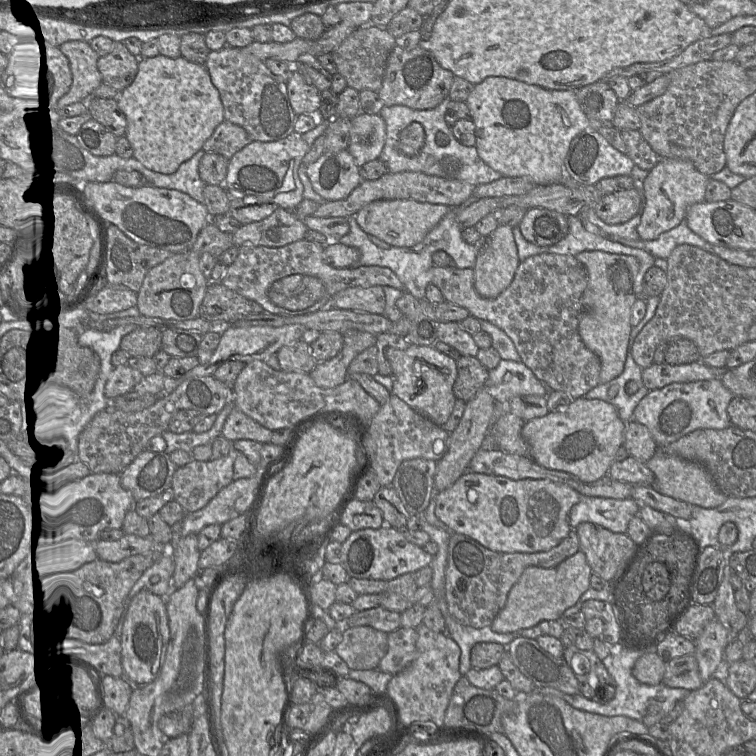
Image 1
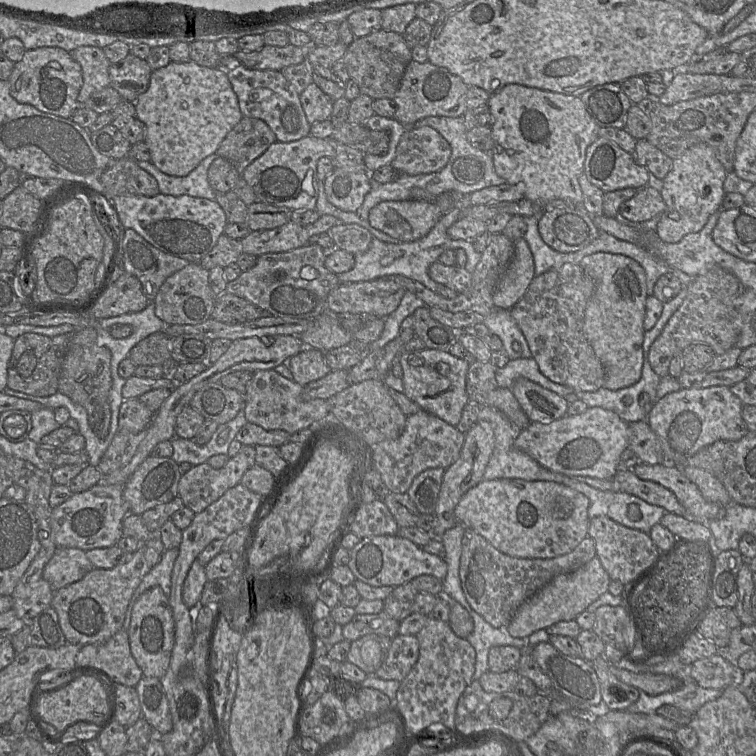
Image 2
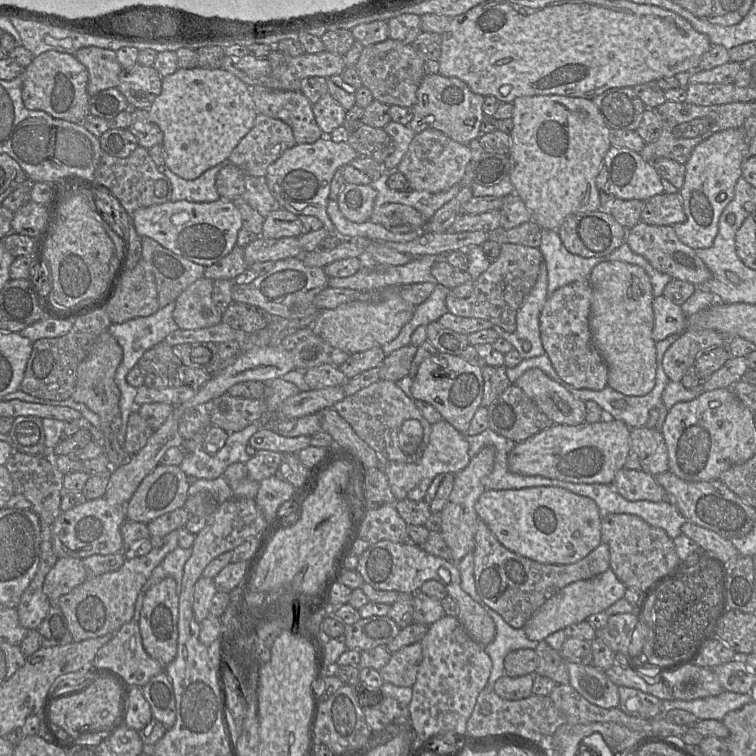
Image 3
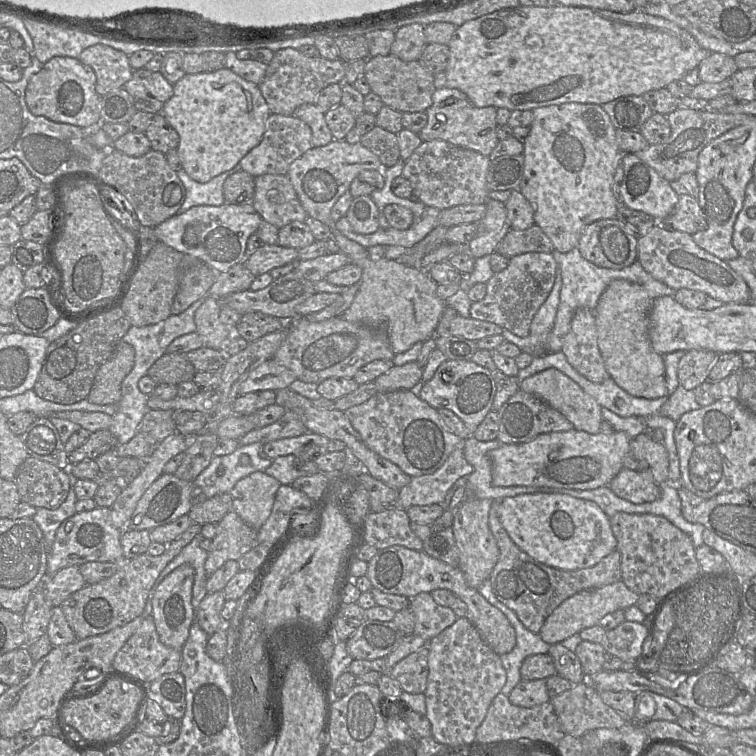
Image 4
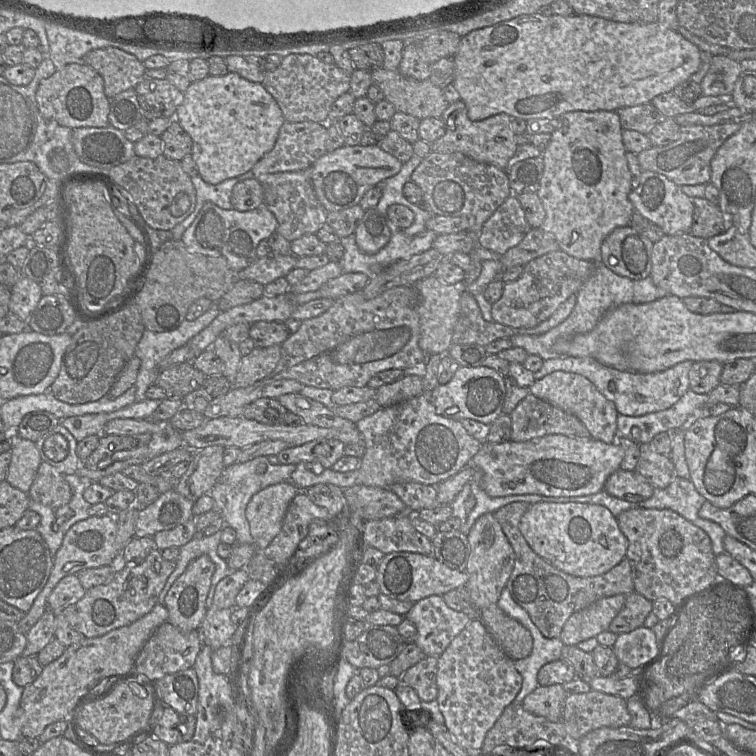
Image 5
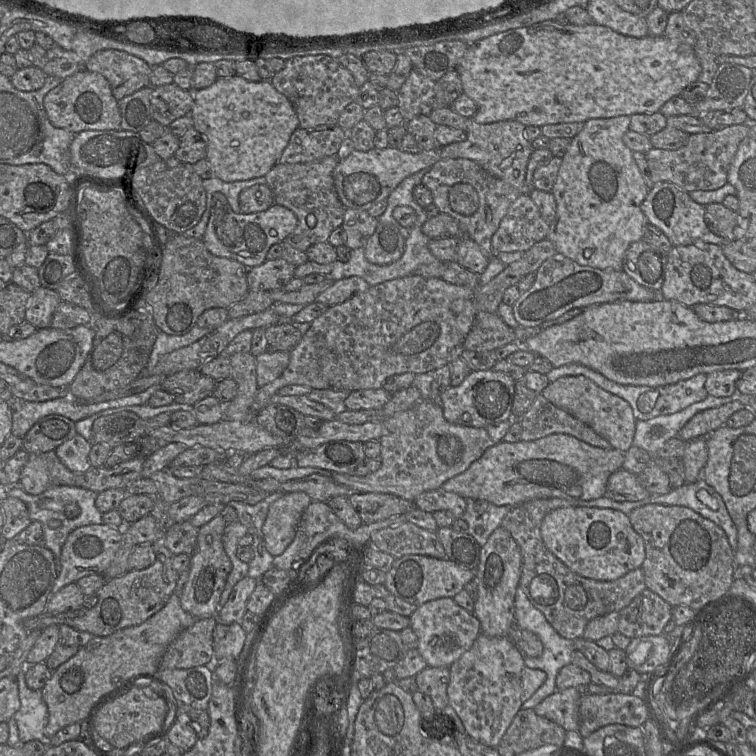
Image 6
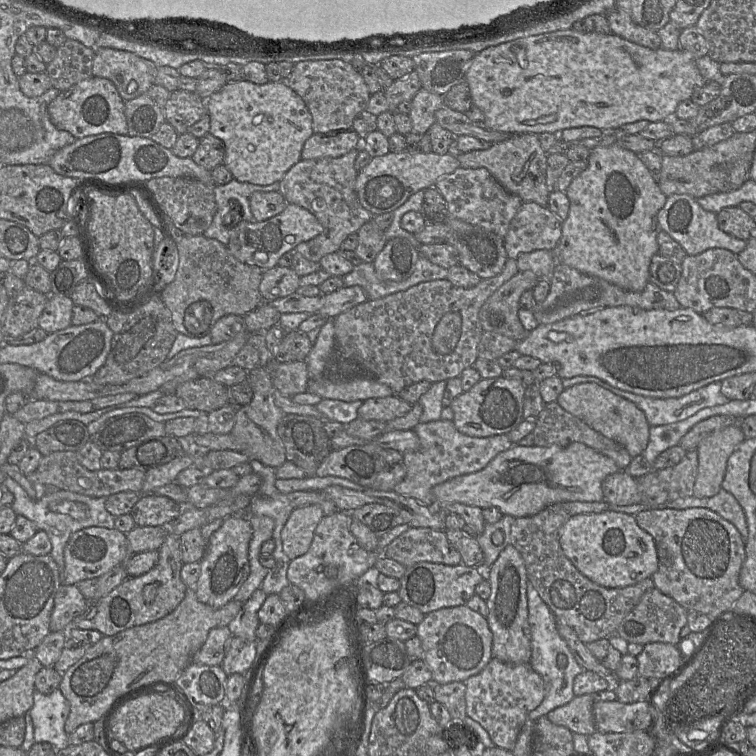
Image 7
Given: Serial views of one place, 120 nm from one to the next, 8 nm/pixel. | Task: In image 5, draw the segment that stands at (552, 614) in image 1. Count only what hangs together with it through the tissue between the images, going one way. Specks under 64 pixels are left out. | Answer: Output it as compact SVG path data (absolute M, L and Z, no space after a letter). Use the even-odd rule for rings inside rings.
M627 595L601 598L586 608L573 613L565 622L559 639L564 645L577 645L599 633L608 631L612 620L622 609Z

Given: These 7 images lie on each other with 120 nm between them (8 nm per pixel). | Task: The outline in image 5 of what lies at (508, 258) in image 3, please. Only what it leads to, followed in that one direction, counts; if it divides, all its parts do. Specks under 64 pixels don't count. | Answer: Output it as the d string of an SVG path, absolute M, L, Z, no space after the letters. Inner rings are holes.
M561 250L530 261L517 280L504 283L502 296L492 304L492 320L511 328L531 328L540 324L577 293L596 267L594 262L574 258Z

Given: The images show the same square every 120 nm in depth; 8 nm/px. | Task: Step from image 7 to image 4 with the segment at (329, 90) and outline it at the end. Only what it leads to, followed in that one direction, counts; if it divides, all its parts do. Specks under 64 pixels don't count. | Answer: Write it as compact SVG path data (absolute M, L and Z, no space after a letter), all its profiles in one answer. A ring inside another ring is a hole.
M287 48L274 53L267 66L265 78L258 86L271 113L293 116L294 111L301 105L316 105L321 91L331 84L342 84L344 77L345 63L340 59L307 57L298 50Z

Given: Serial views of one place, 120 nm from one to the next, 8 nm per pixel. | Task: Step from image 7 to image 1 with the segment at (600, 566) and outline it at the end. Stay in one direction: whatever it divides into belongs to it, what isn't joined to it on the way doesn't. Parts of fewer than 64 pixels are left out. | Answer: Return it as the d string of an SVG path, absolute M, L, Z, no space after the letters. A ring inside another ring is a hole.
M466 472L463 474L452 486L449 488L435 494L435 484L434 484L434 512L437 518L442 521L451 533L459 533L472 538L473 540L480 543L485 548L502 553L535 553L548 551L555 546L557 546L568 534L571 532L572 528L569 524L569 512L571 508L578 503L581 494L574 490L573 488L566 486L564 484L555 483L551 480L545 479L521 479L513 480L504 476L488 475L481 473Z

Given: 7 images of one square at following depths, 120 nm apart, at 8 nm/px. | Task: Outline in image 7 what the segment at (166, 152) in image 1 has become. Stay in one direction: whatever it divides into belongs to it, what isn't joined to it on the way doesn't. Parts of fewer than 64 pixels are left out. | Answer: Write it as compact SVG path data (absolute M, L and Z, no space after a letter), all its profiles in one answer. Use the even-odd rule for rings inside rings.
M242 79L227 83L206 99L206 111L210 118L209 133L224 143L225 155L222 164L235 180L244 183L270 185L279 182L285 173L301 160L303 146L314 134L312 115L305 102L282 80L255 84Z

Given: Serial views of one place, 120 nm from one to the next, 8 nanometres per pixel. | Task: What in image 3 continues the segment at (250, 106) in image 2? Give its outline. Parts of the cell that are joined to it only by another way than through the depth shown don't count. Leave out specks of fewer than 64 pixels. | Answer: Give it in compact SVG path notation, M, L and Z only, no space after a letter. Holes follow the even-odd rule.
M262 86L250 90L258 114L287 123L292 128L296 144L311 144L324 137L312 104L301 91L274 91Z

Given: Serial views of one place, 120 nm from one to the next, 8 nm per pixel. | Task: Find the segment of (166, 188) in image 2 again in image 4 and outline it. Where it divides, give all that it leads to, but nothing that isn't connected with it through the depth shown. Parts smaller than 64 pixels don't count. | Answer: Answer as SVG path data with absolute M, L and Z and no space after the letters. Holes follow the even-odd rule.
M238 165L235 168L212 178L206 183L199 183L193 180L184 170L176 171L186 190L185 200L179 209L179 213L186 212L188 209L194 206L221 206L225 204L223 195L224 181L231 174L239 170L240 166Z

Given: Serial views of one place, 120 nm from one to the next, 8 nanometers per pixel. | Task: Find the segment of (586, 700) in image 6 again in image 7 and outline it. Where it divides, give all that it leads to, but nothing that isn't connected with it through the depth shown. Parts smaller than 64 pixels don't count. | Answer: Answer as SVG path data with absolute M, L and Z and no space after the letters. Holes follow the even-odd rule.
M595 701L593 716L596 731L633 732L649 731L651 727L651 704L649 701L621 703L615 701Z

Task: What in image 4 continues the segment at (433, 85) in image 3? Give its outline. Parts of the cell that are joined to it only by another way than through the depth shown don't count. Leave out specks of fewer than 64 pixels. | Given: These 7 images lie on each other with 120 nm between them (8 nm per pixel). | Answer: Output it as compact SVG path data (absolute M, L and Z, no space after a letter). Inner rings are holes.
M436 88L432 96L432 104L425 112L427 124L417 135L422 142L435 139L444 140L490 157L499 142L496 133L498 126L496 111L497 108L492 106L482 108L474 106L468 96L458 89Z

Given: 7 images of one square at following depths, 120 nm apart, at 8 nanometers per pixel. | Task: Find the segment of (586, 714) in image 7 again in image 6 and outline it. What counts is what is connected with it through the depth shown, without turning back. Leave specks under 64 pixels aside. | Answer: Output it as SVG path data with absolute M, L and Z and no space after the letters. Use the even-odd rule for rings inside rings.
M576 687L557 689L536 705L533 710L539 716L559 724L566 731L578 731L580 698L581 694Z

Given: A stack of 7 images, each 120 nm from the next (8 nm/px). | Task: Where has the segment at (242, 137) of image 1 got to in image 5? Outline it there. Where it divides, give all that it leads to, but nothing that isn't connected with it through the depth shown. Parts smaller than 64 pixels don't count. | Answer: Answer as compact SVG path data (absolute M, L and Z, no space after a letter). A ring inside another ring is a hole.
M285 121L279 130L274 147L251 169L253 178L277 172L296 172L309 169L317 159L327 153L328 131L326 123Z

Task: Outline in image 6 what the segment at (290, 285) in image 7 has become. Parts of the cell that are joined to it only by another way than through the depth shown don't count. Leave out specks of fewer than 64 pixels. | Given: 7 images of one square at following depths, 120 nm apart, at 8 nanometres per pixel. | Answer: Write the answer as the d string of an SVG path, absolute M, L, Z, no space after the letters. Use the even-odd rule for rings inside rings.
M284 259L268 260L248 268L247 281L250 290L281 290L295 277L295 266Z

